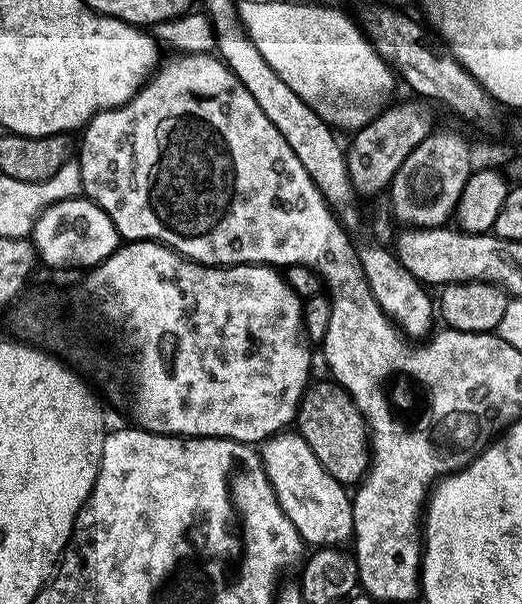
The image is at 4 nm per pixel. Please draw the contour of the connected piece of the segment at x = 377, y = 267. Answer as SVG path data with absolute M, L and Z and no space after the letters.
M375 240L370 241L356 241L355 251L377 304L405 334L415 338L430 335L433 330L431 321L434 318L436 320L437 310L434 305L431 307L431 298L427 295L428 287L415 278L413 272L406 270L386 245Z

